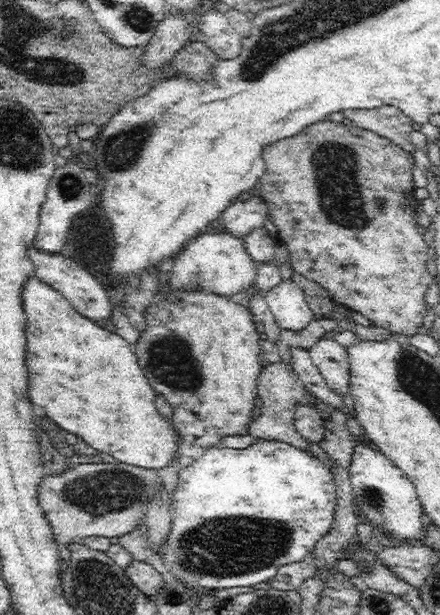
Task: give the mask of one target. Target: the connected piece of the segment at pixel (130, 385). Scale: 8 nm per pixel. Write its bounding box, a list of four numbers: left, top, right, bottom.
[22,276,179,469]

